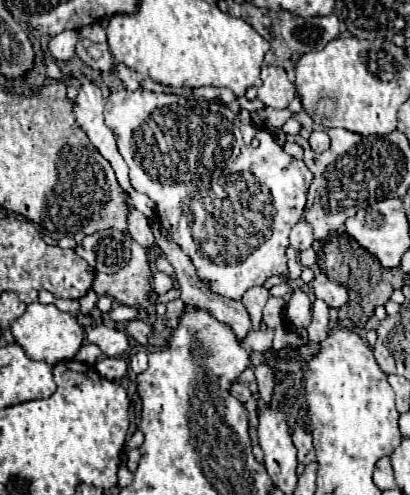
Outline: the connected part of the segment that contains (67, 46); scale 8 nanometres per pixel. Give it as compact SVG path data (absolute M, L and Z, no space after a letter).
M65 30L53 38L49 38L47 42L47 48L51 52L51 56L55 60L61 60L61 62L69 62L71 58L75 58L75 44L79 40L79 34L75 30Z

